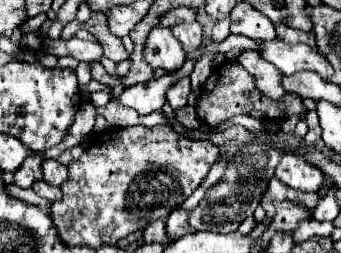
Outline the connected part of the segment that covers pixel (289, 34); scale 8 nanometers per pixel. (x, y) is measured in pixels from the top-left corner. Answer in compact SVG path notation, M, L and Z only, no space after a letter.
M278 23L276 33L280 39L284 39L288 43L308 43L312 49L316 49L314 33L306 33L306 31L298 31L294 27L286 27L286 23Z

